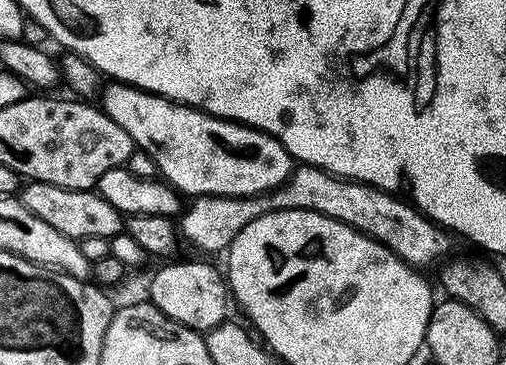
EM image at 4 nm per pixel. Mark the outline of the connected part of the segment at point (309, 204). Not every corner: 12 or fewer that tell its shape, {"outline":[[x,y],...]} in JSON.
{"outline":[[306,164],[265,194],[200,194],[182,241],[226,251],[274,210],[312,210],[416,268],[452,235],[410,201]]}

